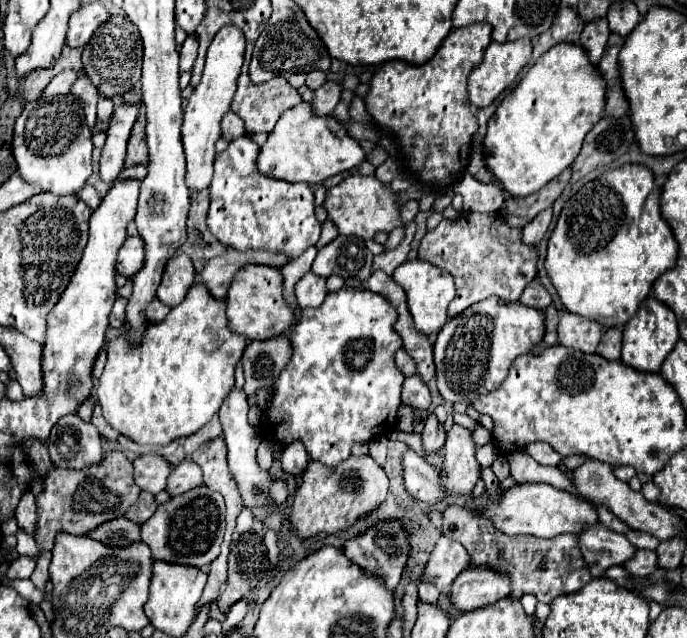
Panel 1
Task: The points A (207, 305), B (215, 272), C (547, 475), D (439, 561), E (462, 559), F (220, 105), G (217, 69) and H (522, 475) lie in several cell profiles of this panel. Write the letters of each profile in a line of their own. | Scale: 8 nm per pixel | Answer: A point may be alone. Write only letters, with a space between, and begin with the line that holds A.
A
B
C H
D E
F G

